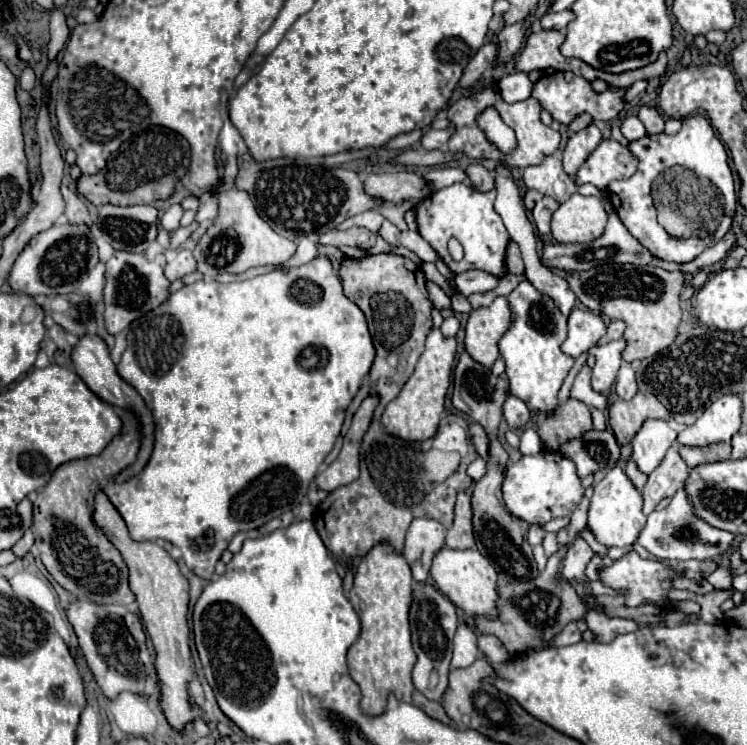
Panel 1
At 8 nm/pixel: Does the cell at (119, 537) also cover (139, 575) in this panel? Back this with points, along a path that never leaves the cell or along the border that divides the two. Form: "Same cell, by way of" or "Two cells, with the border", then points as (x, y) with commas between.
Same cell, by way of (132, 557)

